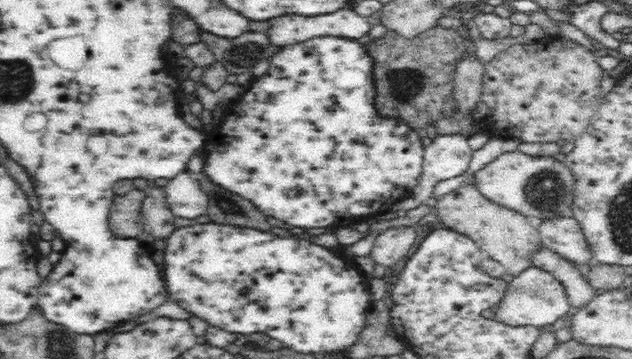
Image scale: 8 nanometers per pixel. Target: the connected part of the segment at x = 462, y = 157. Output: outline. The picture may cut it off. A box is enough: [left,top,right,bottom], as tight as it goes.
[392,136,472,212]

